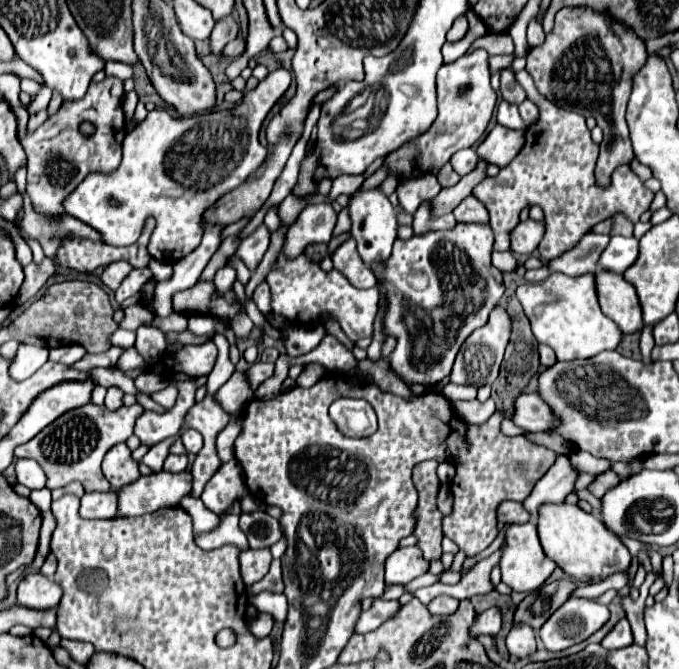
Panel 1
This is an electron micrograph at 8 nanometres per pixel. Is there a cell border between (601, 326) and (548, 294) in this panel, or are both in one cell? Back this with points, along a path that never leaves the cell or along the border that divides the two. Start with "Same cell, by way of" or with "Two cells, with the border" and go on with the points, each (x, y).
Same cell, by way of (575, 300)

